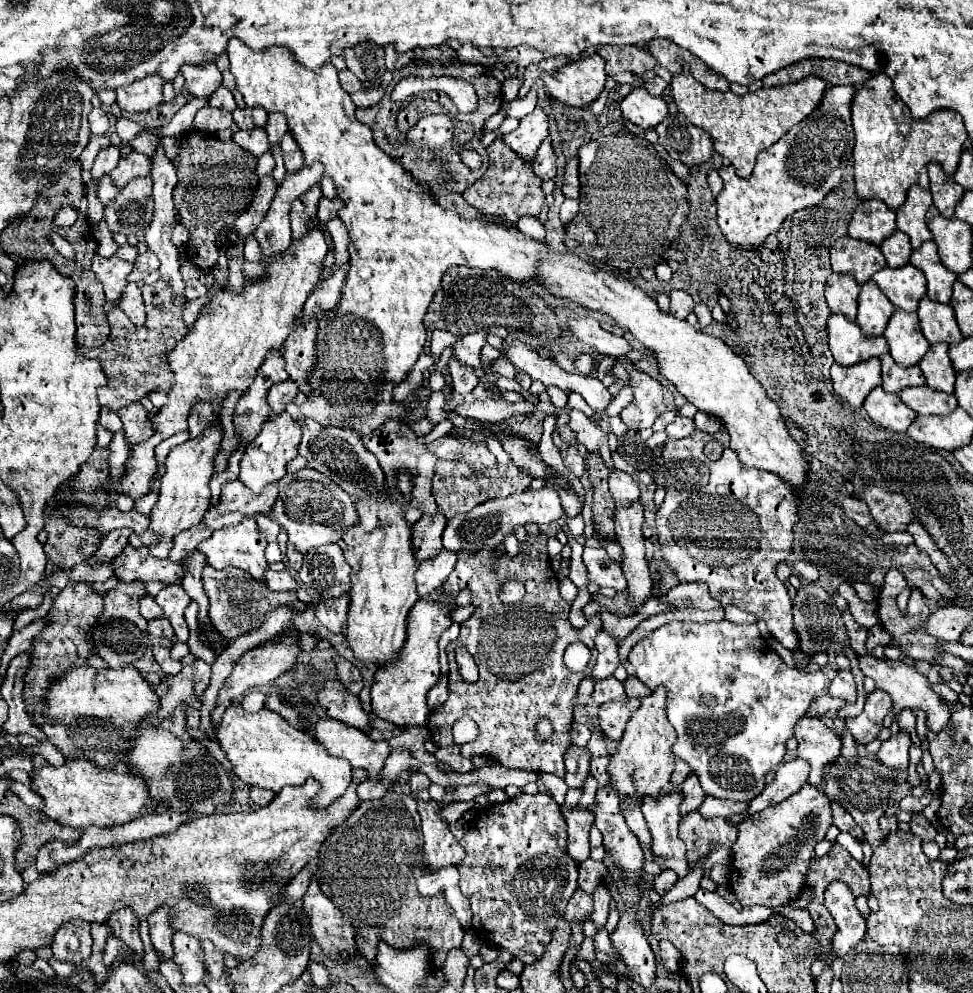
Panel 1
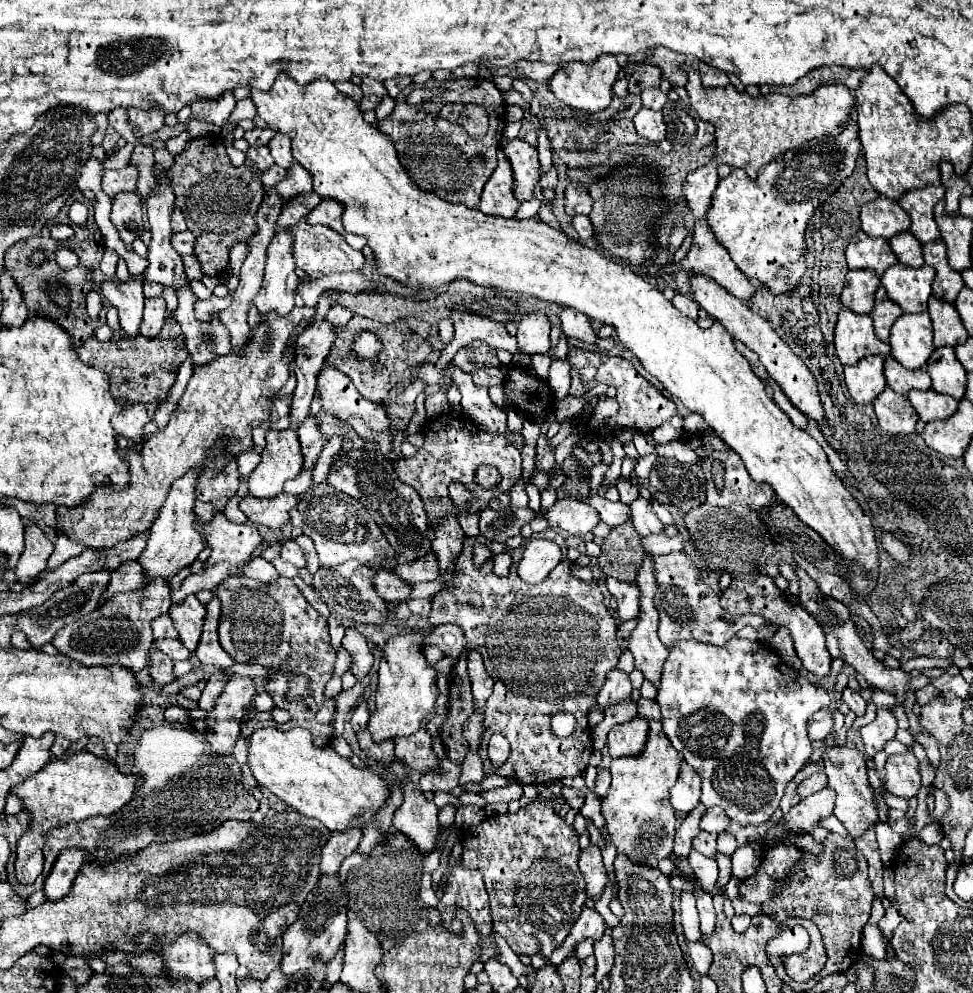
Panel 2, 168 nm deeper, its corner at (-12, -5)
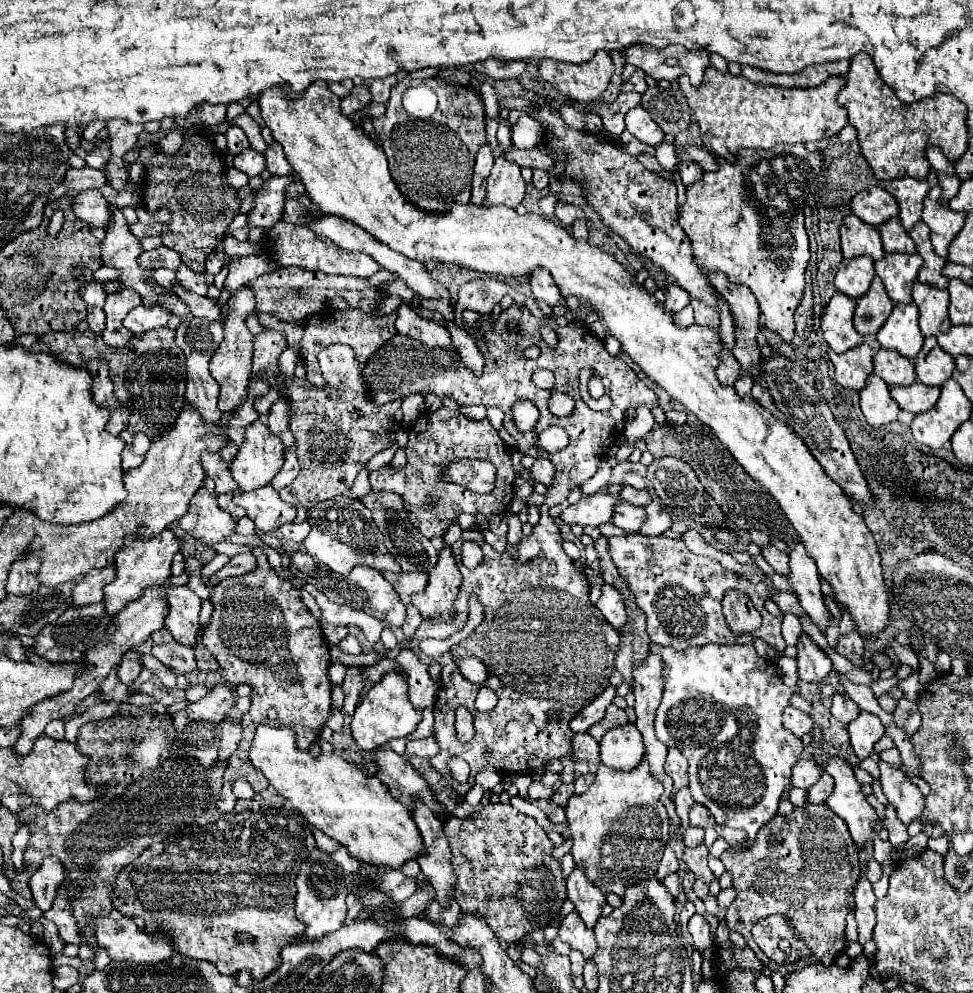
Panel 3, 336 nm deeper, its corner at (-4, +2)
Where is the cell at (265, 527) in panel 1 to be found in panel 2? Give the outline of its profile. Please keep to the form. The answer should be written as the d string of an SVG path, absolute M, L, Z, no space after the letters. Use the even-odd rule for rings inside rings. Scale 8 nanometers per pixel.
M293 539L281 541L281 559L287 559L287 561L293 563L295 567L305 567L303 551L301 551L301 547L299 547Z

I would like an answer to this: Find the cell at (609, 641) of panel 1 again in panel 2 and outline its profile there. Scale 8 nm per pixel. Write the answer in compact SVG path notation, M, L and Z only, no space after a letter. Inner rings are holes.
M615 667L613 671L609 671L599 695L597 695L597 701L607 707L611 703L617 703L621 699L627 699L631 695L633 687L631 687L631 681L629 681L629 675L625 671L621 671L619 667Z

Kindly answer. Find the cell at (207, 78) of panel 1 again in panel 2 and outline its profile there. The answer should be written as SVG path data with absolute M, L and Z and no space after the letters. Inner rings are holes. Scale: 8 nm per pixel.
M223 93L219 99L199 99L191 103L191 109L195 119L223 125L227 123L231 111L235 109L235 97L233 93Z

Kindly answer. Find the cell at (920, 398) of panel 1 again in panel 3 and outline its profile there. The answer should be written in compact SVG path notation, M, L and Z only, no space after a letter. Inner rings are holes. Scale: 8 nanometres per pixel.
M913 382L909 386L891 386L891 398L897 406L911 414L921 414L931 410L939 398L939 386L925 386L921 382Z

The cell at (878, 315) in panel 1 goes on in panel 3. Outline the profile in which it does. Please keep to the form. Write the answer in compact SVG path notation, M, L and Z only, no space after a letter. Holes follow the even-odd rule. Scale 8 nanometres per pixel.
M879 276L873 278L871 288L857 300L857 310L853 316L855 330L859 334L877 334L893 310L893 302L885 292Z

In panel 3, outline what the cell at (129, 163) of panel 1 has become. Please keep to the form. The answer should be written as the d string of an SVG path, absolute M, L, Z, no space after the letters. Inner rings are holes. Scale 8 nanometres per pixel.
M85 166L81 170L75 170L75 168L67 170L63 184L73 192L81 192L81 190L89 190L89 188L101 188L107 182L105 182L105 172Z

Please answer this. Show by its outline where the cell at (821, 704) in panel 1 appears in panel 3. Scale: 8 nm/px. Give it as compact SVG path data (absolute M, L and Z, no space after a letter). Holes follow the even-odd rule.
M791 706L783 714L783 726L791 734L797 734L797 738L801 738L803 734L811 732L811 728L813 728L809 714L805 714L805 712L797 710L797 708L791 708Z

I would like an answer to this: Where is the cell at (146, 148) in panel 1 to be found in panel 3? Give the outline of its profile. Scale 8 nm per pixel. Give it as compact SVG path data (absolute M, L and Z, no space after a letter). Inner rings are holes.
M175 286L175 294L193 310L193 316L205 318L209 322L225 322L225 314L219 310L215 300L209 300L207 296L197 296L183 286Z

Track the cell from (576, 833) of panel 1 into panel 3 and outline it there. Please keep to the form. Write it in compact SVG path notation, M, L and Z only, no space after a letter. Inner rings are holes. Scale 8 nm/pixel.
M581 866L575 868L567 878L567 898L575 904L575 910L585 926L593 928L605 906L605 894L601 894L595 886L589 886L589 880L585 878L585 870L581 870Z

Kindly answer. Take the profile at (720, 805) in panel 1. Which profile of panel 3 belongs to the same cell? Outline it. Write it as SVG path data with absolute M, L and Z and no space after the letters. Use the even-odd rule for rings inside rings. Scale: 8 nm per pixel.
M693 804L691 812L689 812L689 822L691 826L699 826L699 828L707 828L707 826L715 826L713 816L705 810L705 806L701 804Z

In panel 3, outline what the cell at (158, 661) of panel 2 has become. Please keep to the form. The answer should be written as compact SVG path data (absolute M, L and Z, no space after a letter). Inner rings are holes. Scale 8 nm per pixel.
M129 650L129 652L123 654L121 666L117 670L117 678L119 678L119 682L123 682L123 684L129 686L139 676L141 670L143 670L143 664L139 660L139 654L135 650Z

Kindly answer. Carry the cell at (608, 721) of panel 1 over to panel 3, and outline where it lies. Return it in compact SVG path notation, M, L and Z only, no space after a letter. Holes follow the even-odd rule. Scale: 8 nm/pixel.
M633 724L613 728L601 740L601 762L613 770L633 770L643 760L645 746Z

